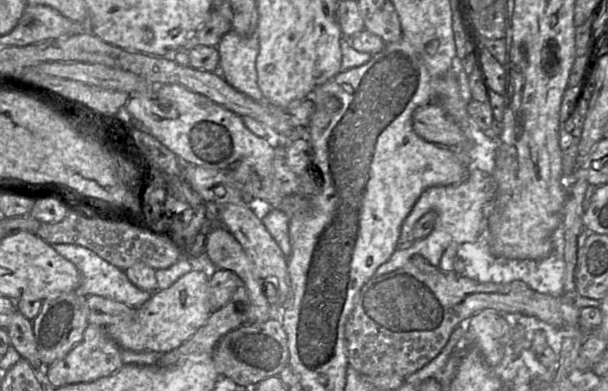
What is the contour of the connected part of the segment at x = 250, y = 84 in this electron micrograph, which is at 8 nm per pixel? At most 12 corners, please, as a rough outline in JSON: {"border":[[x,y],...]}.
{"border":[[232,29],[217,45],[218,72],[236,90],[263,100],[257,29]]}

